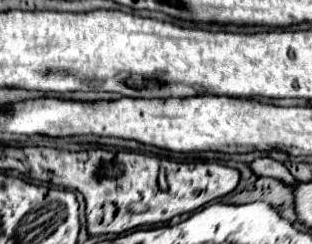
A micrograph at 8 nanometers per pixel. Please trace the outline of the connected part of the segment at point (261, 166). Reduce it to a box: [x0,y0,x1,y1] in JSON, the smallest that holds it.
[248,157,294,183]

